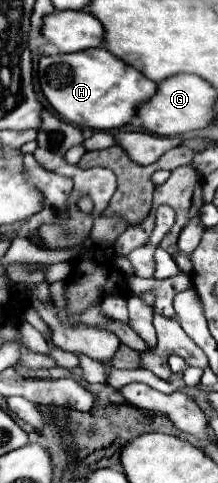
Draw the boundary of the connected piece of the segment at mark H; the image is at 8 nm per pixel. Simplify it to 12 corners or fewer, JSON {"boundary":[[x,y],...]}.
{"boundary":[[107,48],[43,56],[65,122],[127,126],[157,82]]}

